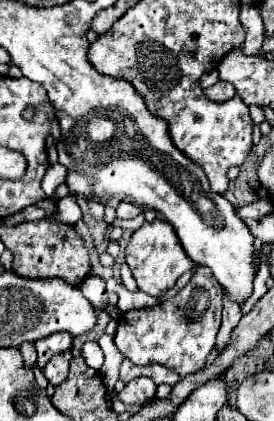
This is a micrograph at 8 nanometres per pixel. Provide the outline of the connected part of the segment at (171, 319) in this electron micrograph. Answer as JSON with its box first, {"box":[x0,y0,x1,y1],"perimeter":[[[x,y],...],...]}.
{"box":[115,266,223,378],"perimeter":[[[197,266],[189,284],[171,300],[153,308],[129,310],[121,314],[115,344],[133,364],[163,364],[175,370],[181,378],[205,366],[207,356],[215,346],[215,336],[221,326],[223,290],[209,268]]]}

